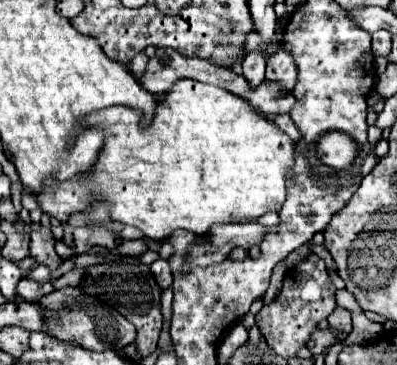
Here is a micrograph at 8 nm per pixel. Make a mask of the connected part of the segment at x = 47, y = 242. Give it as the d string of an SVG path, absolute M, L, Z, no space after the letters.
M40 228L38 232L32 232L30 234L30 254L38 260L38 262L42 262L42 264L46 264L50 270L52 268L56 268L60 262L62 262L62 258L56 254L56 250L54 250L54 236L52 236L52 230L50 228Z

